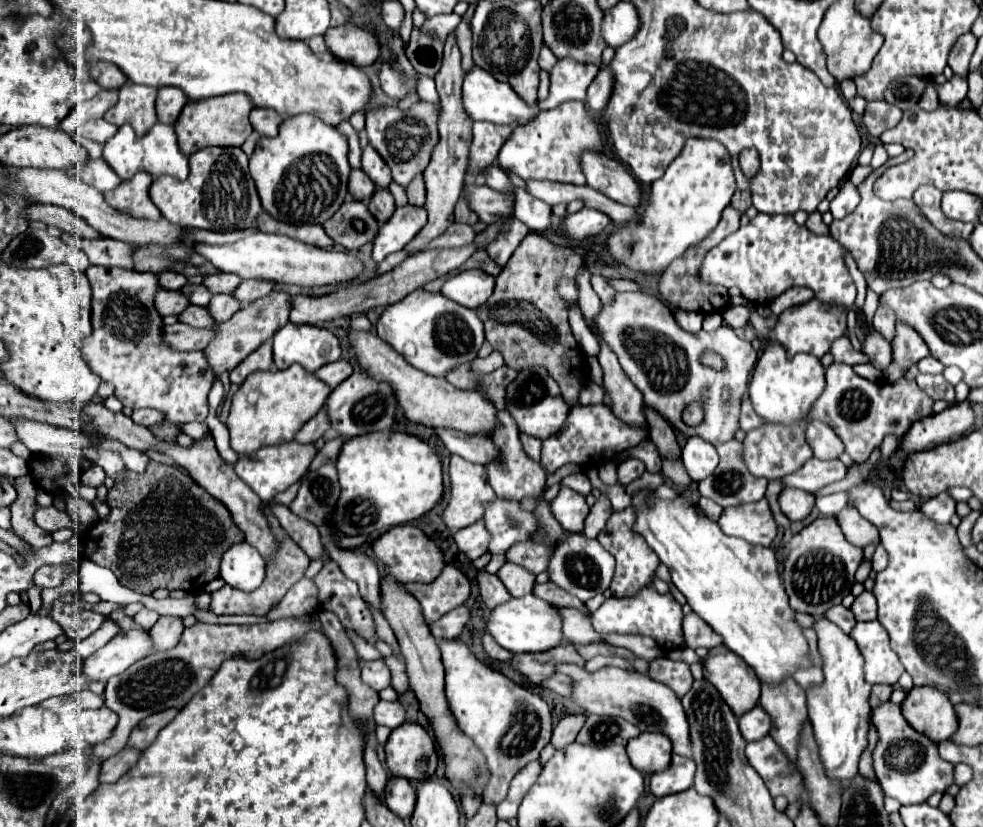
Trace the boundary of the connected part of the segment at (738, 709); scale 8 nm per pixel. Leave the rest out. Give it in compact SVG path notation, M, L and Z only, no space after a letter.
M716 646L708 650L708 656L702 660L702 664L704 678L714 684L736 716L756 706L760 698L760 680L748 670L748 666L744 666L740 656L726 646Z

